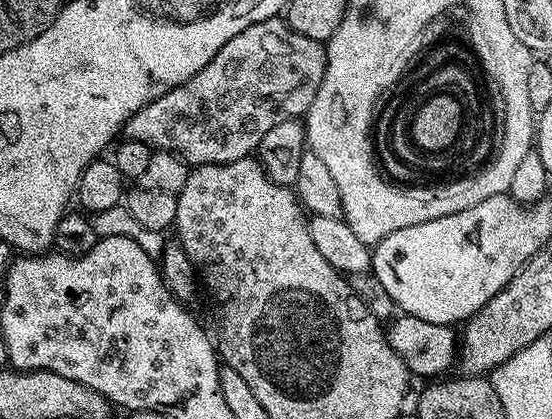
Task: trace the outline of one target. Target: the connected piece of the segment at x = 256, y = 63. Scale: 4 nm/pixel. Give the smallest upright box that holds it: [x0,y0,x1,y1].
[123,16,327,166]

